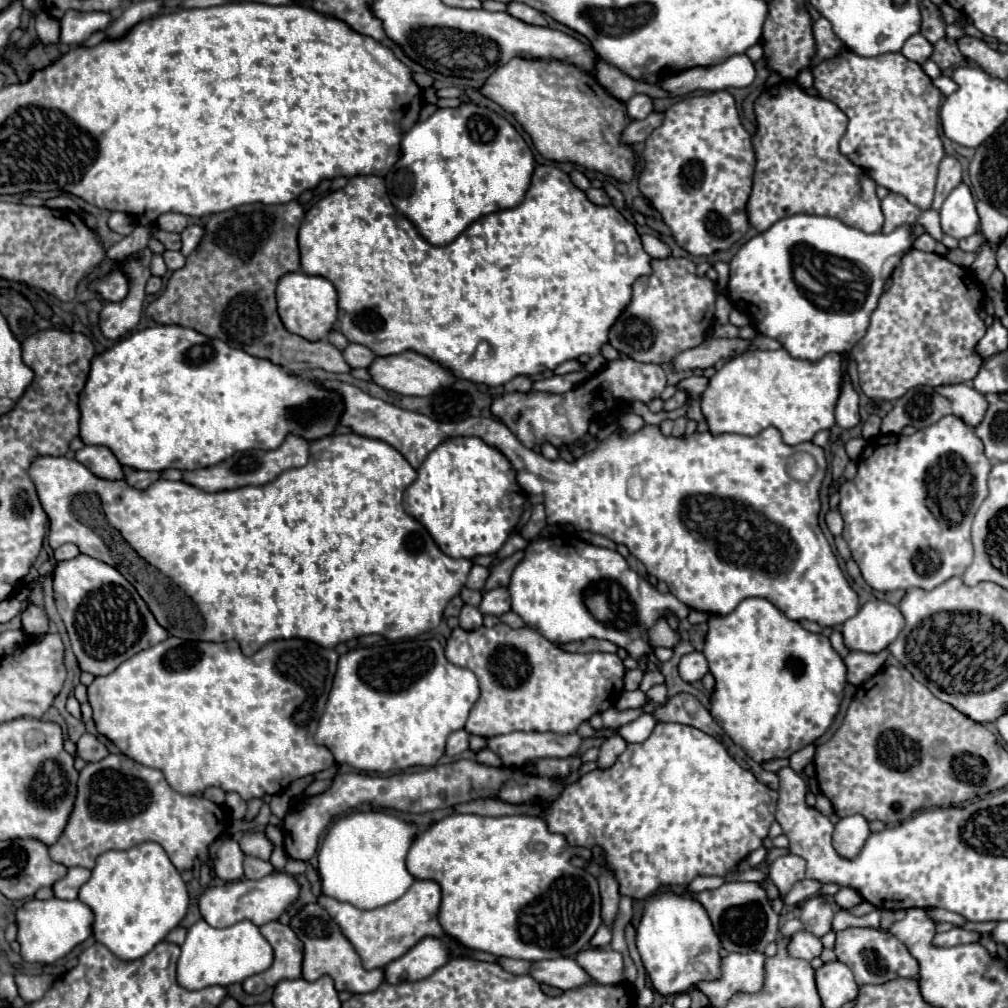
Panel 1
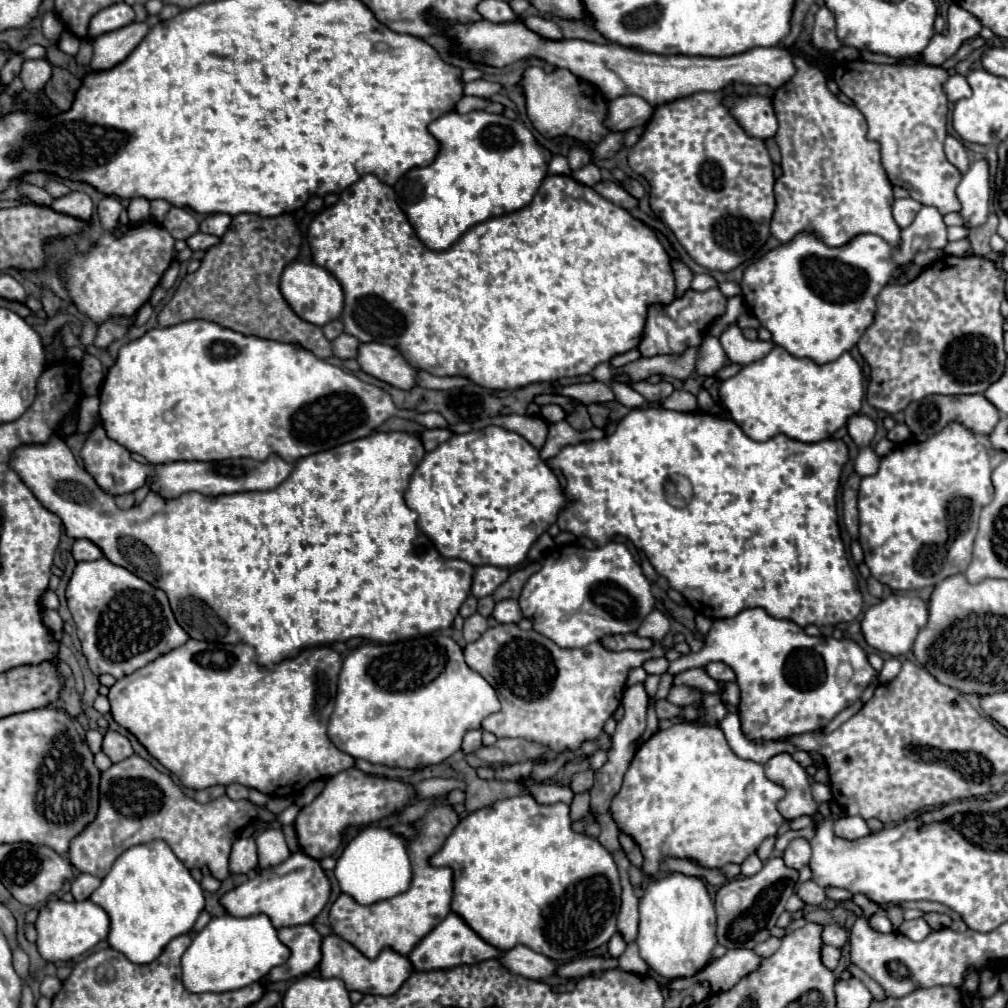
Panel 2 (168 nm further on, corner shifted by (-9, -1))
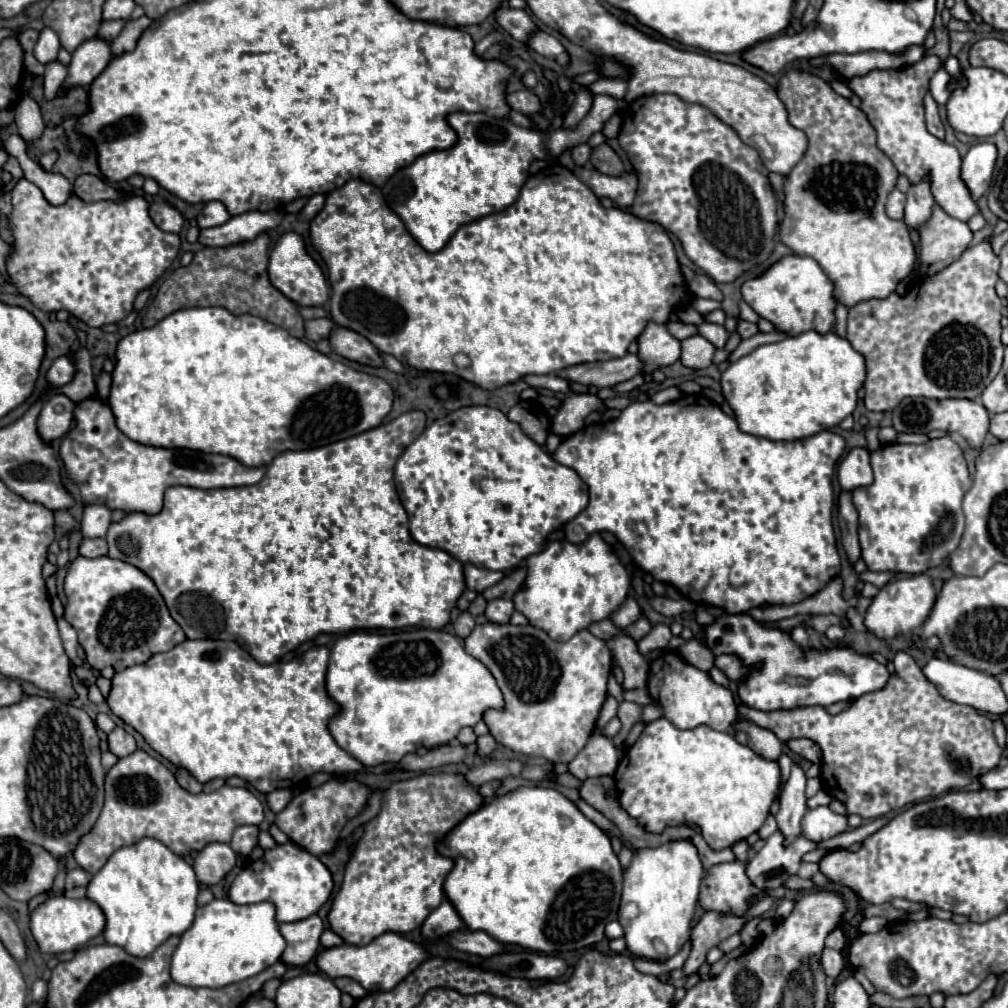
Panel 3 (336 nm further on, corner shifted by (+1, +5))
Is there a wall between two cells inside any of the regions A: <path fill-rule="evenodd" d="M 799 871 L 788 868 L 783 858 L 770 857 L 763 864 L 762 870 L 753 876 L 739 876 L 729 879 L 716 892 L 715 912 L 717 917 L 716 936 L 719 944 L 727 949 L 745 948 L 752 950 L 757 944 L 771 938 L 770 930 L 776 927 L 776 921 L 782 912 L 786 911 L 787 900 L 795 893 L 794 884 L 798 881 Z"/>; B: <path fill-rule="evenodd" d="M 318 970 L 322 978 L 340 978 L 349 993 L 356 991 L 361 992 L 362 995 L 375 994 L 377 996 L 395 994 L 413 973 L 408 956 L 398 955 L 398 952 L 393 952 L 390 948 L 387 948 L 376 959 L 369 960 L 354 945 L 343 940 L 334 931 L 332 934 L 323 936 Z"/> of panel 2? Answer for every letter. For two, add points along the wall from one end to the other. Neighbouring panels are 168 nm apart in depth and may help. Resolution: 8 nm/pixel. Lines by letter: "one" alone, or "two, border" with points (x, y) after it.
A: one
B: one

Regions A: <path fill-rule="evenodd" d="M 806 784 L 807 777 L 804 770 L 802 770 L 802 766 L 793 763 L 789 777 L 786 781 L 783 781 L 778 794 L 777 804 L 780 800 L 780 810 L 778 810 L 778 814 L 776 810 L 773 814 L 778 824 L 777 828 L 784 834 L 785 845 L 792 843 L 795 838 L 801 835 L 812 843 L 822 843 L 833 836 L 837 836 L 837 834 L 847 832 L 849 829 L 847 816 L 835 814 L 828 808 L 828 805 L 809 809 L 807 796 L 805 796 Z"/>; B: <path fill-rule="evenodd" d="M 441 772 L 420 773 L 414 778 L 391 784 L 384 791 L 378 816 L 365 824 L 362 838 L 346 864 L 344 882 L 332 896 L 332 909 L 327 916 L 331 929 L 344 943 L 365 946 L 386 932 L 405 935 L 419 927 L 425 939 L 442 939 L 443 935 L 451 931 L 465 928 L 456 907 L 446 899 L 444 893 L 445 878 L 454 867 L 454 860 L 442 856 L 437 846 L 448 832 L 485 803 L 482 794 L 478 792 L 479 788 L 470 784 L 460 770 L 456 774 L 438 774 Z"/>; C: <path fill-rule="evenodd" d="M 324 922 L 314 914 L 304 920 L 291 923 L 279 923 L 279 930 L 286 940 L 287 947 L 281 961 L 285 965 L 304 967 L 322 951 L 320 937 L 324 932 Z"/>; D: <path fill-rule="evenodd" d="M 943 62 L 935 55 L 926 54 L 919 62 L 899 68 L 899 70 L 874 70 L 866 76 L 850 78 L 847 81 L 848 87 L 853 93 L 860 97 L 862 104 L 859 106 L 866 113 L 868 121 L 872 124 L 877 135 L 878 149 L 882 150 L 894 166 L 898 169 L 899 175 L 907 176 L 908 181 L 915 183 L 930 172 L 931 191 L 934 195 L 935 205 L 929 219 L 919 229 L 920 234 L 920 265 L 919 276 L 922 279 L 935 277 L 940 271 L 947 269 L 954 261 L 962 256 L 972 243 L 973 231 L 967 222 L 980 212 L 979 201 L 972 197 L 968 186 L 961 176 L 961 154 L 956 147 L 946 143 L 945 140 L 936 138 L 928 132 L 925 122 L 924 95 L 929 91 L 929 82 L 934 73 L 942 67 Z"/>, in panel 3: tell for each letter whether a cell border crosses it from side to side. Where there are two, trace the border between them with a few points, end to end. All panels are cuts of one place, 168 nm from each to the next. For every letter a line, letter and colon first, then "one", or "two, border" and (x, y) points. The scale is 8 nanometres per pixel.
A: two, border (809, 809), (800, 821), (801, 834)
B: two, border (445, 899), (425, 918), (422, 926)
C: one
D: two, border (935, 204), (937, 203), (948, 214), (966, 223)

